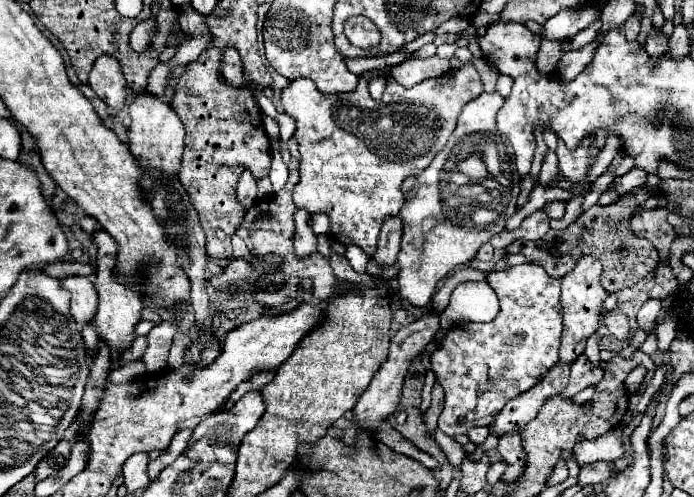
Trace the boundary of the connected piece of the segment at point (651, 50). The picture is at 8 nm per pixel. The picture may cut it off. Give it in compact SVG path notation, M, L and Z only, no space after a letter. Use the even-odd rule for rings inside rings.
M651 29L649 31L649 47L645 47L645 51L651 57L661 57L661 55L669 53L669 39L671 39L671 35L667 35L665 31Z

